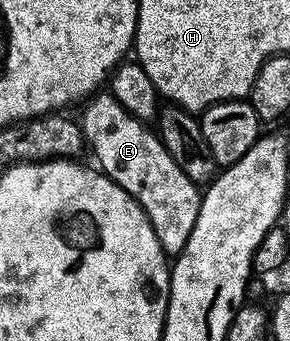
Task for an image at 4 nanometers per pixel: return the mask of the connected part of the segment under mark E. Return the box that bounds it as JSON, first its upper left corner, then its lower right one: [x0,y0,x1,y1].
[81,90,200,254]

